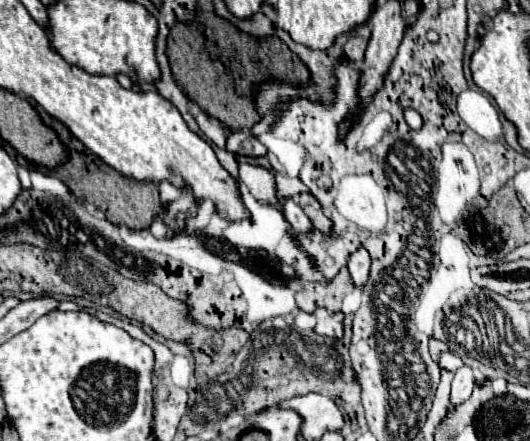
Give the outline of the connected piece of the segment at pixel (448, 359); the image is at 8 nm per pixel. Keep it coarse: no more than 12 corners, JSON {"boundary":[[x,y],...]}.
{"boundary":[[452,352],[440,354],[440,364],[448,372],[464,366],[462,358]]}

